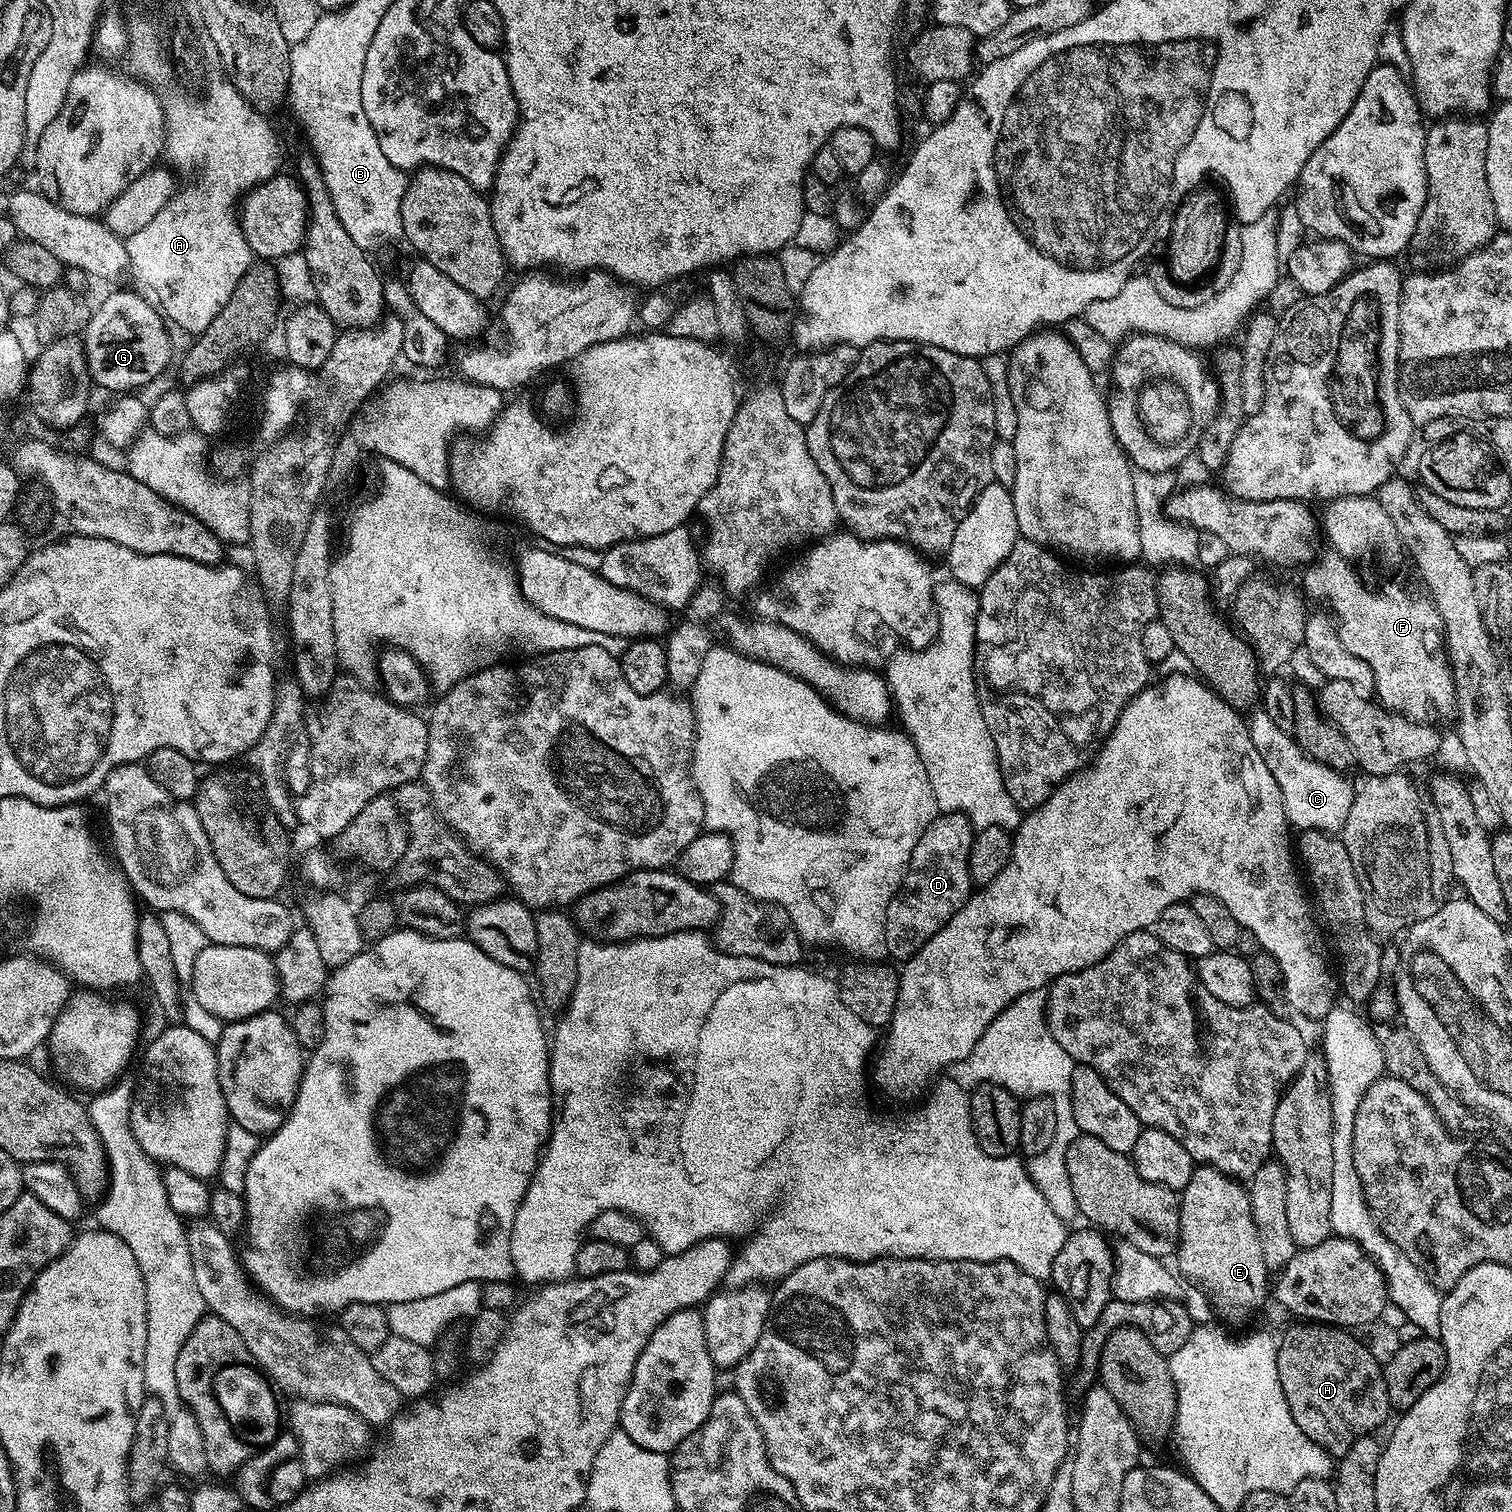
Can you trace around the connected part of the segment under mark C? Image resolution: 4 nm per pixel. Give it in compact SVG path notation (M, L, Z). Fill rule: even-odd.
M1262 710L1253 711L1252 714L1252 720L1250 716L1247 721L1248 733L1258 754L1262 754L1262 762L1266 762L1270 774L1274 774L1274 782L1278 782L1289 825L1297 830L1316 829L1331 834L1339 833L1350 814L1354 784L1352 788L1343 771L1306 755L1296 745L1291 732L1284 732L1274 726L1270 714Z

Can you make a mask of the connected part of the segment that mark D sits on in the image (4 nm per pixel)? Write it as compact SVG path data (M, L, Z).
M940 812L926 826L914 854L910 854L908 869L900 889L886 910L884 941L886 953L893 961L908 960L928 941L952 915L967 902L974 891L970 878L970 846L974 829L960 812Z

